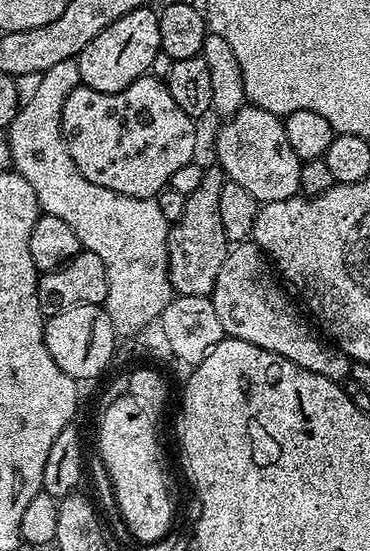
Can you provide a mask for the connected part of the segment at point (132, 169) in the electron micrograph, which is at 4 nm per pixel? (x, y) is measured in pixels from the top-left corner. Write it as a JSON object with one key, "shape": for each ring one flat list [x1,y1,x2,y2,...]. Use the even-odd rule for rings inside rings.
{"shape":[[150,74,137,78,125,86,123,92,98,92,86,86,77,87,69,98,65,98,65,106,61,110,63,137,77,170,81,170,89,182,105,186,105,190,146,200,158,197,170,185,173,174,196,159,195,124,193,117,173,102,173,94,169,94,166,83]]}

